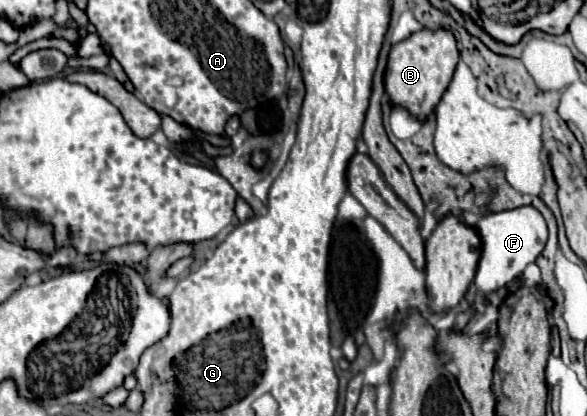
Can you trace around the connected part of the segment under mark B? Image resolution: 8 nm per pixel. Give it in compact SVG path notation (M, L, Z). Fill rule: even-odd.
M420 30L398 42L390 50L384 72L384 88L390 96L390 102L406 108L414 118L426 120L448 88L458 60L460 56L456 50L456 40L450 30Z

